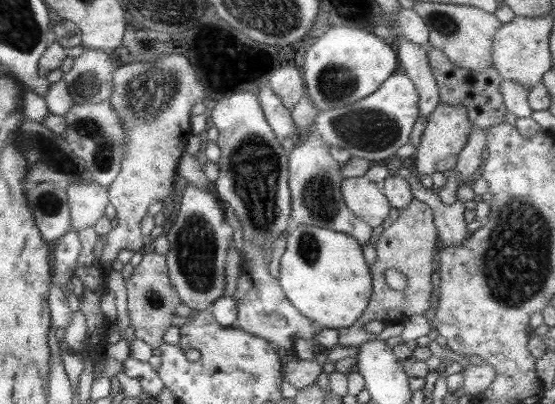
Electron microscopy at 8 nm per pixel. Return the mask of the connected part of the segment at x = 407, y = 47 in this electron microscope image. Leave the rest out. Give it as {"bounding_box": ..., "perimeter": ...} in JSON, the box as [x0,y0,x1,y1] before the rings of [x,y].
{"bounding_box":[397,40,440,117],"perimeter":[[[401,40],[397,48],[397,56],[403,74],[413,82],[419,94],[420,117],[429,116],[440,100],[438,86],[429,67],[428,54],[423,48],[409,44],[409,40]]]}

